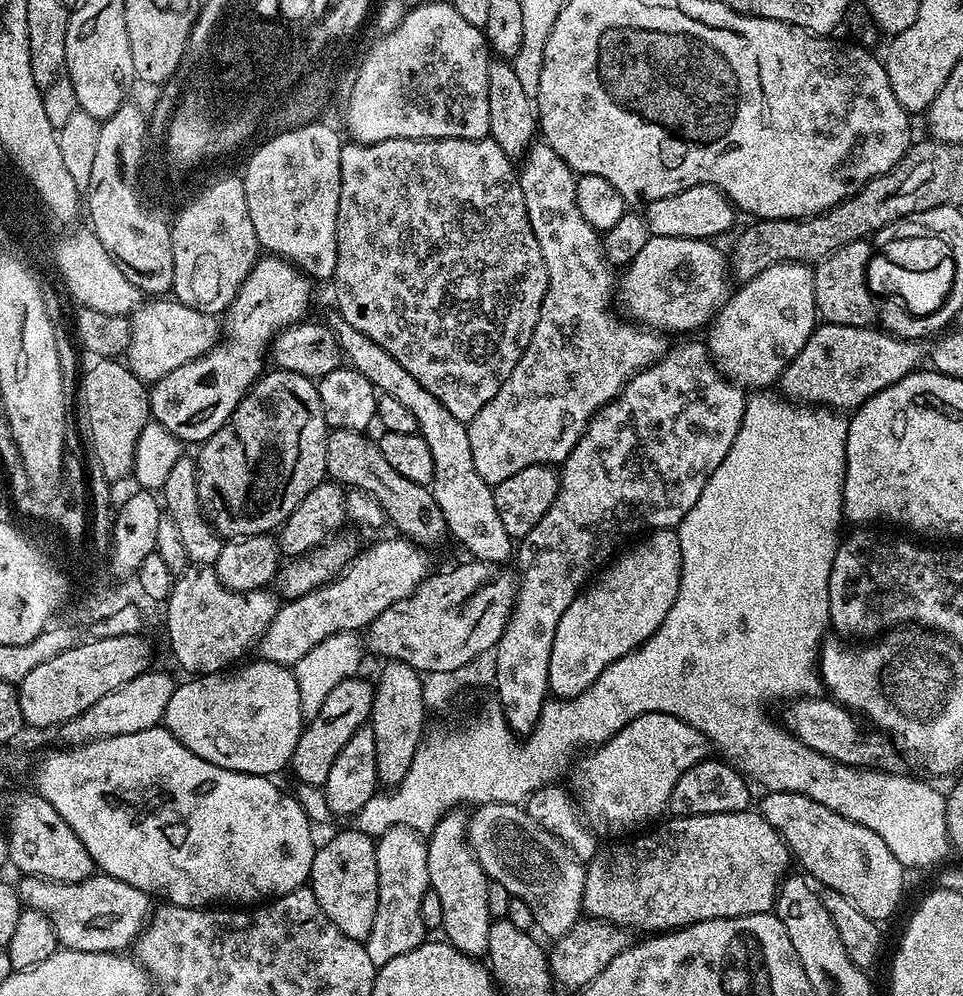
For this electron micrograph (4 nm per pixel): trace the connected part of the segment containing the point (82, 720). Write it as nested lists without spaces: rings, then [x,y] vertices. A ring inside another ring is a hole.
[[[144,671],[138,678],[130,678],[118,690],[110,690],[106,698],[98,698],[90,710],[78,714],[74,719],[66,721],[62,732],[69,745],[87,744],[89,740],[98,740],[102,736],[130,734],[138,730],[155,728],[164,719],[166,702],[170,702],[170,694],[174,694],[177,681],[171,680],[164,672]]]

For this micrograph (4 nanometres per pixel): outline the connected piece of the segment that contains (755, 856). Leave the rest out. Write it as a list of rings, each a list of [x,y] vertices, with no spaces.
[[[749,810],[747,812],[702,814],[701,816],[678,816],[665,819],[660,823],[657,823],[655,827],[648,830],[653,830],[653,832],[645,831],[643,834],[636,834],[631,838],[621,839],[619,842],[605,843],[608,844],[605,848],[604,845],[597,847],[594,858],[587,861],[584,869],[584,912],[591,919],[605,920],[611,924],[617,924],[620,928],[627,928],[629,930],[637,928],[638,931],[644,932],[640,934],[659,934],[662,932],[671,932],[674,928],[685,928],[688,924],[697,924],[703,920],[773,911],[778,885],[789,871],[790,853],[784,839],[776,833],[774,826],[770,826],[770,822],[766,822],[766,818],[760,815],[759,811]]]

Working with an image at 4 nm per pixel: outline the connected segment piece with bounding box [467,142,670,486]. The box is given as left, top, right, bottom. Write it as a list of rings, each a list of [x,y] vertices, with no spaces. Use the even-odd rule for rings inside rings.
[[[545,142],[533,143],[524,153],[522,163],[524,165],[518,168],[522,198],[526,202],[534,238],[538,238],[546,262],[548,285],[540,303],[540,317],[534,326],[534,334],[522,358],[518,358],[518,366],[514,366],[510,378],[502,382],[498,394],[478,410],[473,420],[467,421],[474,470],[493,486],[506,482],[506,478],[518,474],[518,470],[526,470],[531,464],[559,465],[574,450],[592,417],[615,400],[633,376],[662,359],[670,347],[661,333],[612,313],[618,276],[612,273],[615,272],[613,265],[604,255],[601,233],[586,220],[582,210],[578,210],[577,173]]]

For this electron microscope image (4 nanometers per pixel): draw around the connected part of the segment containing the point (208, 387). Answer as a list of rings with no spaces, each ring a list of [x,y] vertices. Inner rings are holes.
[[[271,254],[257,259],[246,282],[242,282],[234,302],[228,311],[223,313],[220,343],[215,344],[210,351],[202,354],[194,362],[186,362],[186,366],[170,370],[170,374],[166,374],[151,385],[148,398],[151,419],[157,424],[166,426],[166,430],[170,430],[182,442],[188,440],[203,442],[210,439],[228,421],[238,402],[265,371],[264,360],[266,364],[272,339],[284,328],[289,328],[291,324],[299,324],[307,317],[304,315],[307,314],[308,303],[312,300],[312,287],[314,287],[313,281],[287,260],[281,260],[280,257]]]

